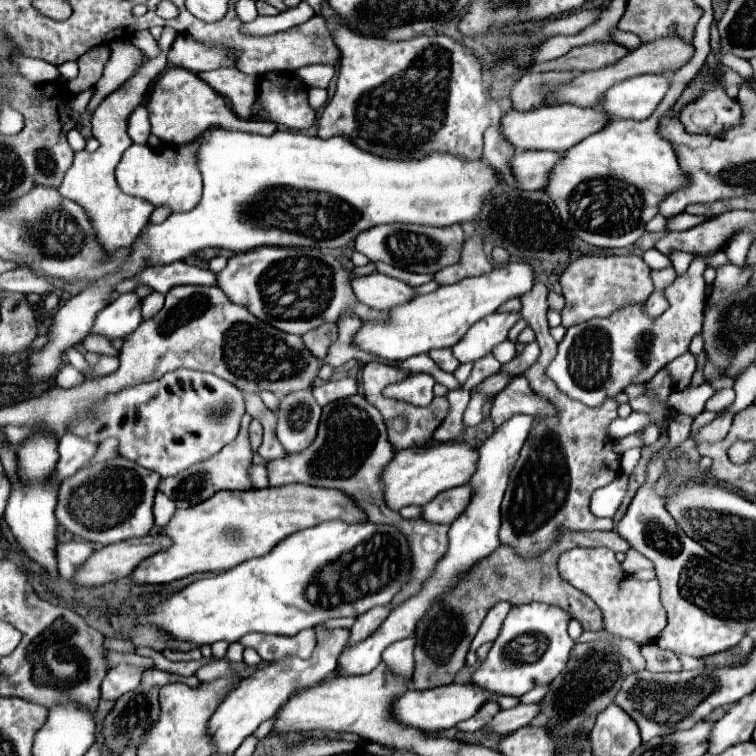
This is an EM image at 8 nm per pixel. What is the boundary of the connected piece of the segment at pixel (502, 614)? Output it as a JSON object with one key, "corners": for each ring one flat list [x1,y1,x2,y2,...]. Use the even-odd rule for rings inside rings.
{"corners":[[504,601,504,603,496,603,496,605,488,611,488,615,486,615,486,619,484,619,484,623,482,623,482,627,480,627,480,631,476,633,476,637,474,637,472,645,470,645,472,651,476,651,482,643,496,639,496,635,500,633,500,627,502,627,502,623,504,623,504,619,506,619,506,615,508,615,510,609,512,609,512,603,506,603,506,601]]}

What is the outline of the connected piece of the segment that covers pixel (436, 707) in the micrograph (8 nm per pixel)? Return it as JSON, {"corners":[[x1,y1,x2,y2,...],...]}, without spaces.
{"corners":[[450,683,450,685,442,685,442,687,434,687,434,689,426,689,426,691,416,691,416,689,408,689,396,703,394,703,394,715,400,723,404,725,412,725,422,729,424,733,436,733,442,729,450,729,456,723,476,715,476,711,490,699,496,699,498,695,484,689,484,687,476,687,474,683]]}

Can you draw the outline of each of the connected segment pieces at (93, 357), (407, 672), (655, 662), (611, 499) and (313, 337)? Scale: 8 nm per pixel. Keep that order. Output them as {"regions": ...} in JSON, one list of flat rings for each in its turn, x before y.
{"regions":[[[86,353,86,361,92,365,92,377,100,377,100,375,108,375,114,373,118,369,118,357,116,355,98,355,98,353]],[[408,637,408,639,400,639,398,643,392,643,384,649,382,653,382,661,396,673,402,675,406,679,412,679,412,671,414,671,414,651,416,639]],[[648,643,642,649,642,655,646,659,646,669,654,671,654,673,662,673,662,671,680,671,680,661,676,655,672,655,668,649,658,647,656,643]],[[620,475,610,485,594,491,592,495,592,513,596,517,614,517,618,507,622,505,628,489,628,475]],[[326,323,326,325,320,325,318,329,306,333,302,339,304,339,306,347,312,351,312,355,324,359,328,353,328,347,338,339,338,327,334,323]]]}

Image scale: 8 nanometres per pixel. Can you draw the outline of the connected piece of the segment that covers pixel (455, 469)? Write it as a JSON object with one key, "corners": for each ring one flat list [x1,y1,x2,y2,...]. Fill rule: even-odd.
{"corners":[[462,441,408,447,396,451,396,457,388,463,388,467,382,473,386,505,394,511,400,511,406,505,426,505,432,497,436,497,442,491,466,485,472,473,476,471,476,459,478,449]]}

